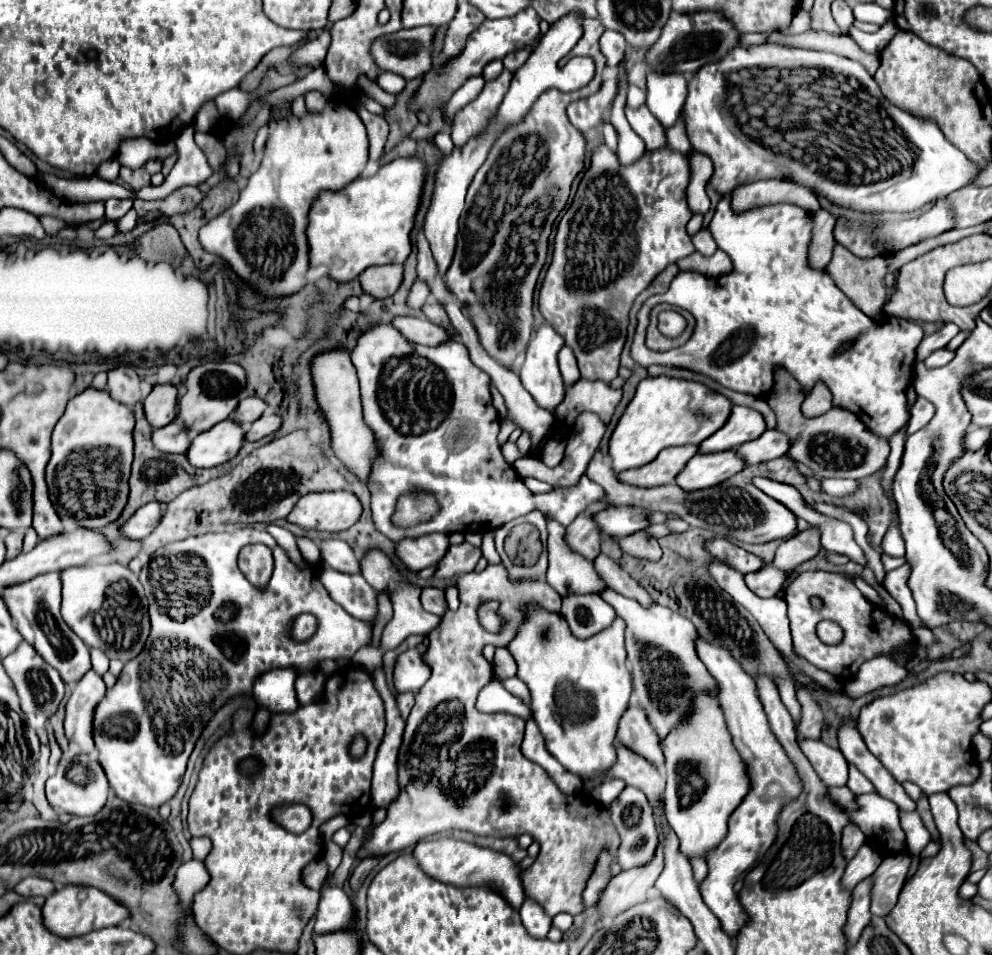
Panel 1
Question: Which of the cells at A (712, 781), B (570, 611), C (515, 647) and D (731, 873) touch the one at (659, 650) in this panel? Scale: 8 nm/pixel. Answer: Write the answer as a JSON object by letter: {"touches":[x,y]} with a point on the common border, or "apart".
{"A":{"touches":[690,708]},"B":{"touches":[609,604]},"C":{"touches":[626,653]},"D":{"touches":[704,665]}}

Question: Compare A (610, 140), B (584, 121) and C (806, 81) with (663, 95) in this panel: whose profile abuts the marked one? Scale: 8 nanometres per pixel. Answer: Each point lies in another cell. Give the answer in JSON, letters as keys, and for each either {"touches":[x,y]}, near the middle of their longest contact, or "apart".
{"A":"apart","B":"apart","C":{"touches":[685,98]}}

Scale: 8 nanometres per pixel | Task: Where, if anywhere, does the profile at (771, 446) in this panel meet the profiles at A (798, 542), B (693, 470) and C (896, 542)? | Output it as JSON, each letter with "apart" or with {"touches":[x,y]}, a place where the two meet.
{"A":"apart","B":{"touches":[741,456]},"C":"apart"}

